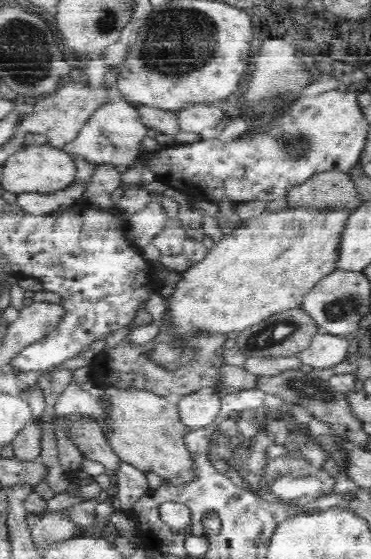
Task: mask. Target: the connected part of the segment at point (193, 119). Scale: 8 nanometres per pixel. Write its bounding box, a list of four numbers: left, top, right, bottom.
[176,102,224,140]

